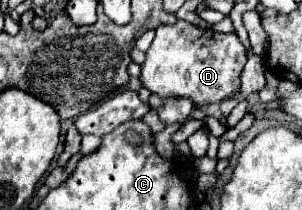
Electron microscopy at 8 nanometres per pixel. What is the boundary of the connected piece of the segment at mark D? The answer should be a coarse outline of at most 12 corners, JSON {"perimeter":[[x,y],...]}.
{"perimeter":[[160,25],[142,85],[216,103],[240,89],[236,33]]}

